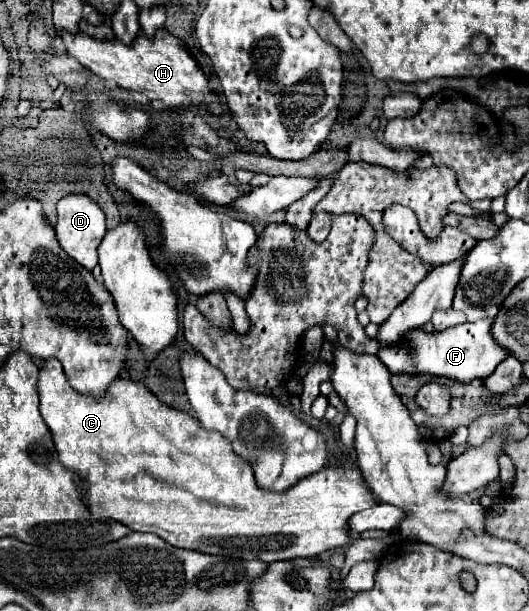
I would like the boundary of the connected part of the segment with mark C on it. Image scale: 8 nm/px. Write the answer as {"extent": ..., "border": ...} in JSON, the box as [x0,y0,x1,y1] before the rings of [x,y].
{"extent":[37,359,377,563],"border":[[[45,359],[39,363],[37,393],[41,399],[39,409],[53,435],[59,461],[71,471],[87,473],[87,487],[81,495],[85,507],[99,519],[113,519],[133,531],[155,533],[173,547],[247,561],[261,559],[265,563],[295,557],[309,559],[323,551],[349,545],[347,519],[377,503],[361,479],[361,471],[339,465],[301,479],[285,493],[259,489],[251,465],[235,455],[231,443],[221,433],[207,431],[195,417],[163,405],[143,383],[119,377],[103,399],[93,399],[69,385],[57,359]]]}

